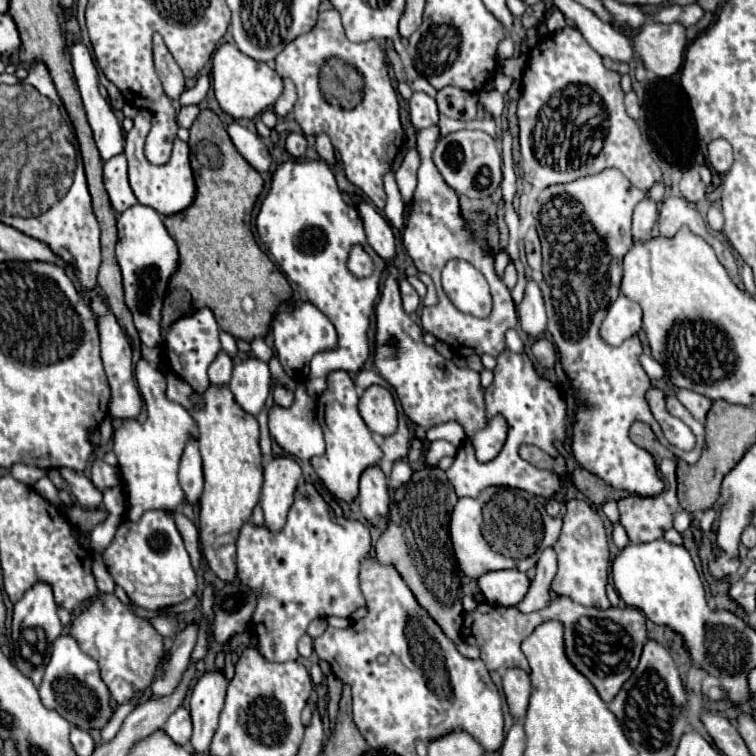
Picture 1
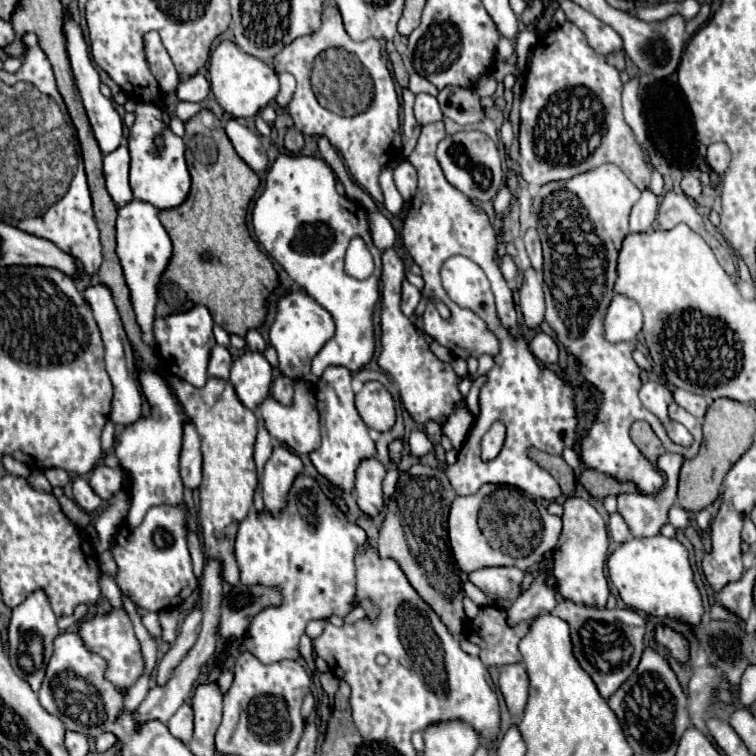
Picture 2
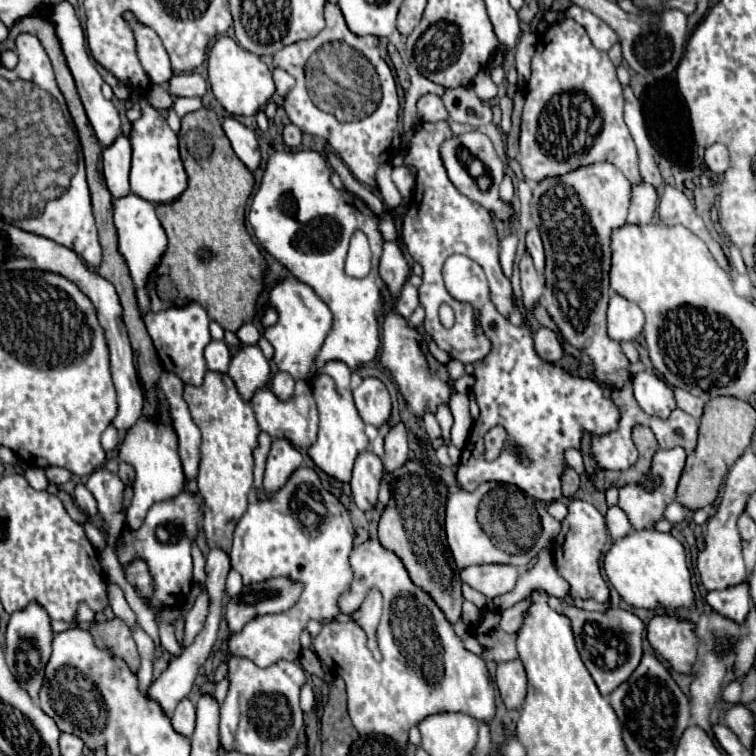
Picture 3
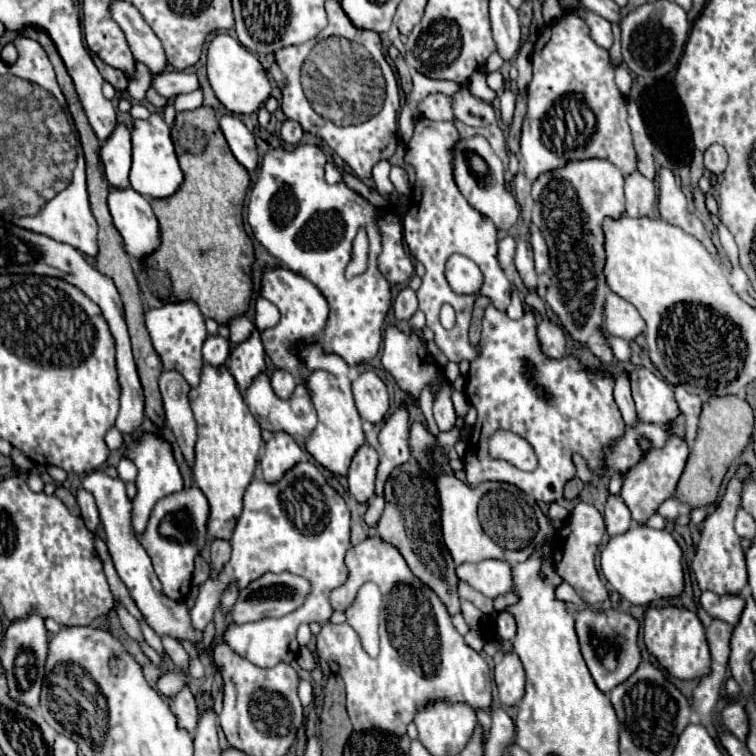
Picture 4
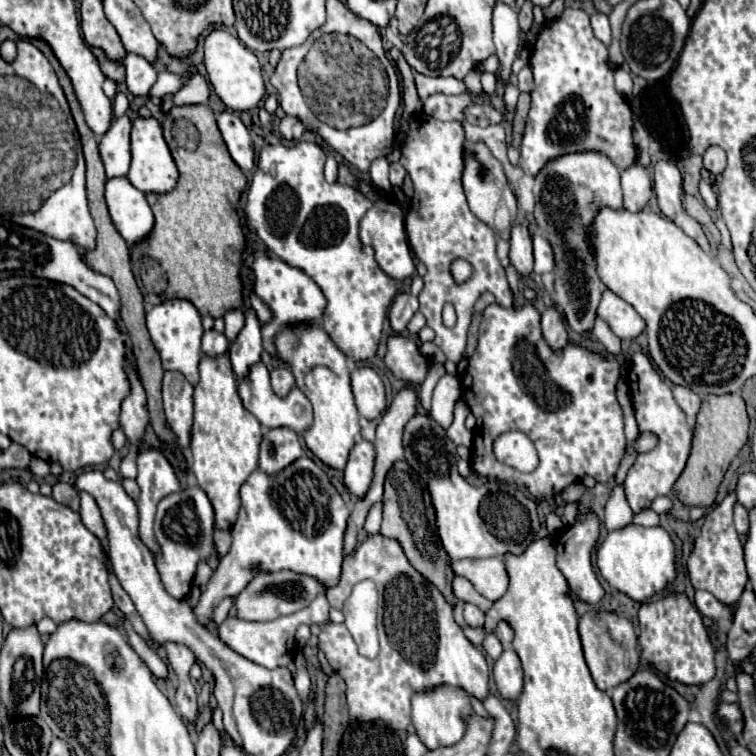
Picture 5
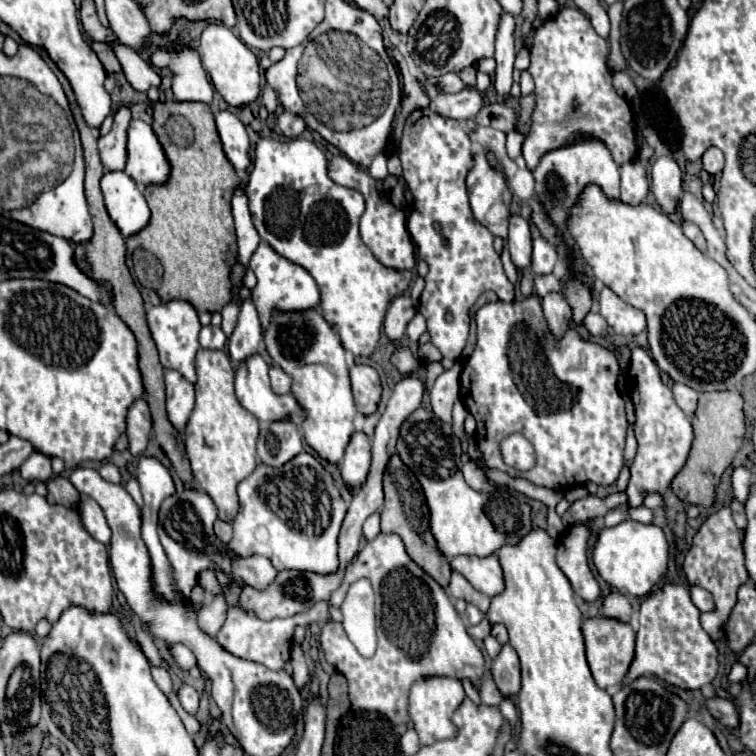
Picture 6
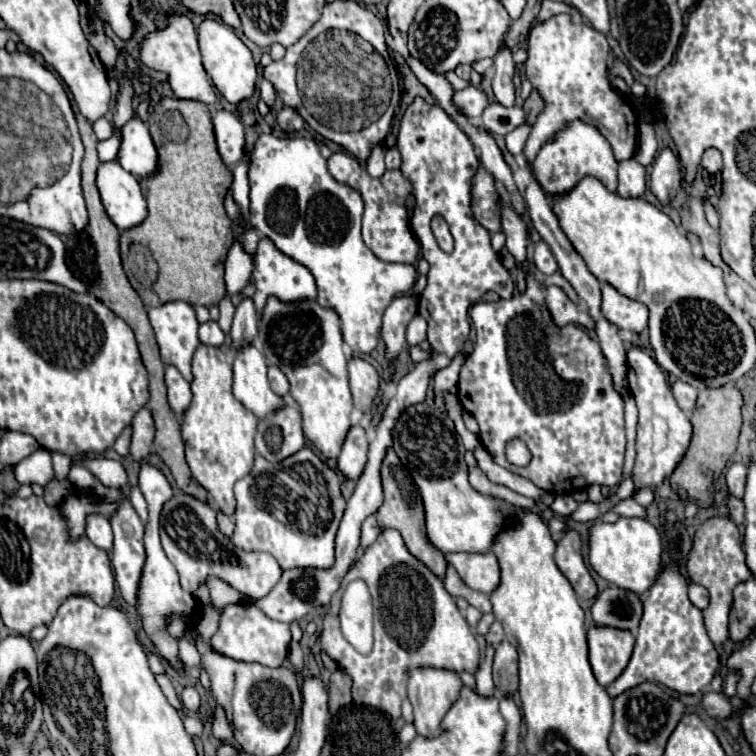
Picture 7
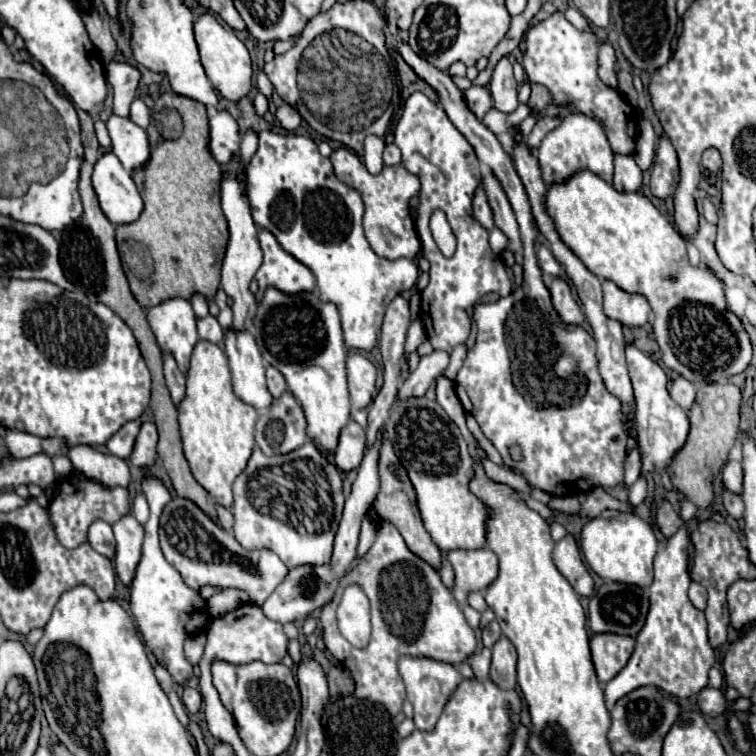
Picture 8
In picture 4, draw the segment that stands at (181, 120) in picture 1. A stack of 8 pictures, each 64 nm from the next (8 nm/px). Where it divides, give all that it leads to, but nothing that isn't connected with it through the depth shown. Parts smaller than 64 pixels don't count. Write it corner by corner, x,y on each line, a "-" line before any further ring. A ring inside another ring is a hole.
202,88
194,90
194,92
186,92
186,94
178,94
176,100
174,100
174,108
176,112
182,112
182,110
194,110
198,106
202,106

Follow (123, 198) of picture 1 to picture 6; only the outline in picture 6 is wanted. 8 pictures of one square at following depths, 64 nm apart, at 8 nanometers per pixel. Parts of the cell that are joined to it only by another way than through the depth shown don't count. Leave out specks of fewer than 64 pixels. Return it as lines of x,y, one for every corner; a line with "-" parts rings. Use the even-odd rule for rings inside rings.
122,104
114,112
114,124
110,134
102,136
98,140
98,152
100,160
104,164
104,170
124,170
126,164
126,128
132,118
132,112
126,104

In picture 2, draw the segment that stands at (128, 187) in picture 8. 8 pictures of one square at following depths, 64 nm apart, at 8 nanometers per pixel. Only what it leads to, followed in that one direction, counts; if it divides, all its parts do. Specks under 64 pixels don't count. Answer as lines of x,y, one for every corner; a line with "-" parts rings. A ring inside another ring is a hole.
132,200
118,208
116,234
118,234
116,254
124,268
136,320
144,332
144,340
150,346
154,346
152,320
154,320
154,306
156,306
156,288
160,282
160,272
164,272
164,264
168,264
168,256
172,256
172,242
168,238
168,232
158,220
158,210
142,200

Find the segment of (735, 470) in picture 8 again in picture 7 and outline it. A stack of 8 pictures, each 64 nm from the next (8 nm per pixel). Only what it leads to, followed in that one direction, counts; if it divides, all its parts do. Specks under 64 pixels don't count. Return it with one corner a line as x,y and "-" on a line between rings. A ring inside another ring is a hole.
734,462
726,472
726,484
728,492
736,498
744,496
744,484
746,484
746,466
740,462

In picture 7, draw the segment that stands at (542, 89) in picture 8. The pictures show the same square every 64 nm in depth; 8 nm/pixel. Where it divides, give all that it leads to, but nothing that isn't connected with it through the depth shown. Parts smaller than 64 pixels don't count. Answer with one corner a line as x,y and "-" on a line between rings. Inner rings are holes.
532,90
532,94
528,96
528,100
524,102
524,110
526,110
526,122
534,124
534,120
538,118
538,114
542,112
542,108
546,106
544,98
540,96
538,90

